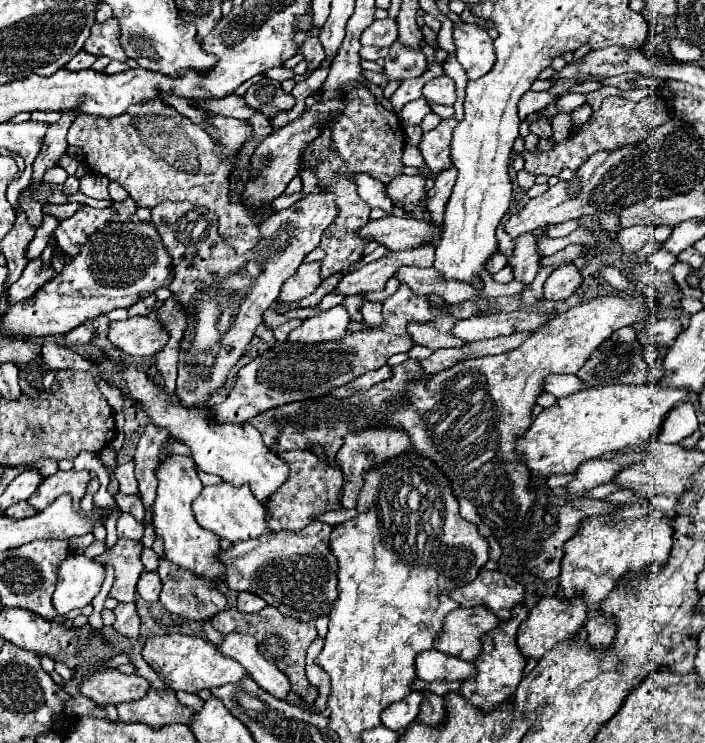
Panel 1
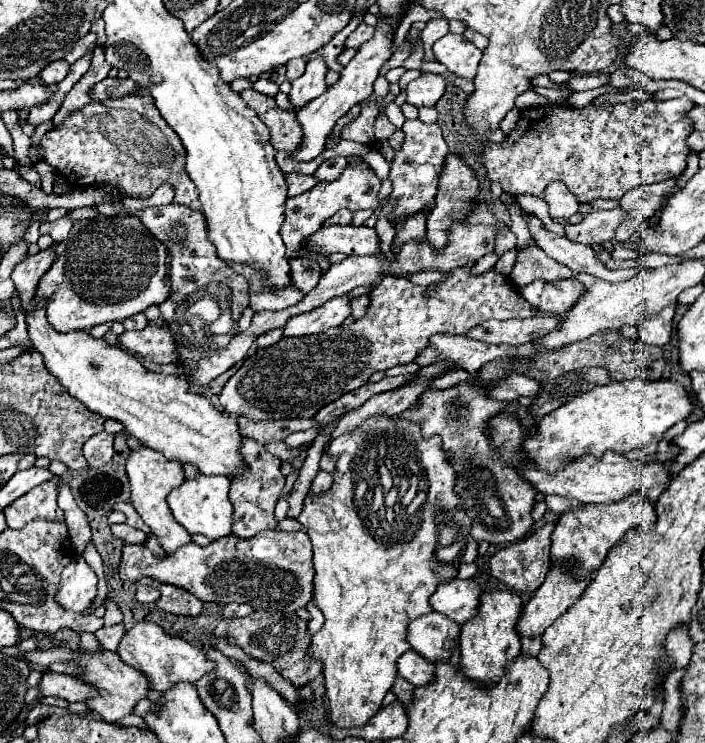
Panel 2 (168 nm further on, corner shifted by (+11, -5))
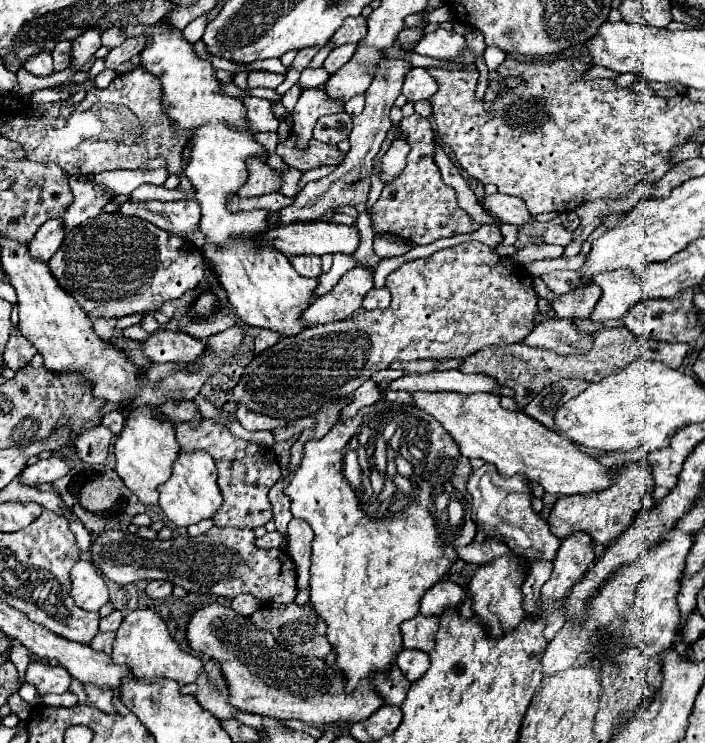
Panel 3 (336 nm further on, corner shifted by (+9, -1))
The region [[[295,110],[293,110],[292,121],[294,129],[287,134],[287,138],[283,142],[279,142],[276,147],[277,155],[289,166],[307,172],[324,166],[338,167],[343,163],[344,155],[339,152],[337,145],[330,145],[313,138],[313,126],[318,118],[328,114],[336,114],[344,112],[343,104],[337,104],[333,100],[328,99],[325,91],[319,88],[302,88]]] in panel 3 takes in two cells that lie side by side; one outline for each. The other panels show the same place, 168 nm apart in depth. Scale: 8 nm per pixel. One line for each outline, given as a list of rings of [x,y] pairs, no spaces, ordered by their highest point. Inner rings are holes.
[[[314,87],[302,89],[295,110],[293,110],[292,121],[298,146],[304,148],[313,137],[313,126],[318,118],[344,112],[344,110],[343,104],[337,104],[337,102],[328,99],[325,91]]]
[[[294,129],[287,134],[283,142],[276,147],[277,155],[289,166],[307,172],[324,166],[338,167],[343,163],[344,155],[339,152],[337,145],[330,145],[315,138],[311,138],[306,147],[298,146],[298,139]]]

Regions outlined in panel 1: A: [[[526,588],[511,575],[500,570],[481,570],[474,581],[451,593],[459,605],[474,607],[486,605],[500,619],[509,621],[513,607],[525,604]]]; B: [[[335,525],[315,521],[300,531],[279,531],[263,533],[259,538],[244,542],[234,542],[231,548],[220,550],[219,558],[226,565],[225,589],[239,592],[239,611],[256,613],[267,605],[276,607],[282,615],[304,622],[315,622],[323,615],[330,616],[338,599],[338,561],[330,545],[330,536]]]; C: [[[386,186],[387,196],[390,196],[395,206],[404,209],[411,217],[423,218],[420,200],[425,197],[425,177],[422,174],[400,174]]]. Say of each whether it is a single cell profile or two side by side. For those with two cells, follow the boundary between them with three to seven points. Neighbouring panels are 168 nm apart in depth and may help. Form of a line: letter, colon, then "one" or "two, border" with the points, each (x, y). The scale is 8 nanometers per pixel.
A: one
B: two, border (239, 592), (244, 590), (253, 592), (266, 603)
C: one

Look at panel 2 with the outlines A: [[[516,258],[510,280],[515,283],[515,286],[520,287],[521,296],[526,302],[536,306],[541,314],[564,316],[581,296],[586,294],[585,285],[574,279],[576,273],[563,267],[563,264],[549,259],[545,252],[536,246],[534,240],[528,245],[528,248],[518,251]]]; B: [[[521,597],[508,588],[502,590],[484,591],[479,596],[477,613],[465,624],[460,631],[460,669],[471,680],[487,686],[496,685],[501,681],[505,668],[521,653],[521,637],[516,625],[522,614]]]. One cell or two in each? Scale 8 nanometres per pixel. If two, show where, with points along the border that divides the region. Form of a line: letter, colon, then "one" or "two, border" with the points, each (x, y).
A: two, border (573, 279), (534, 279), (520, 287)
B: one

